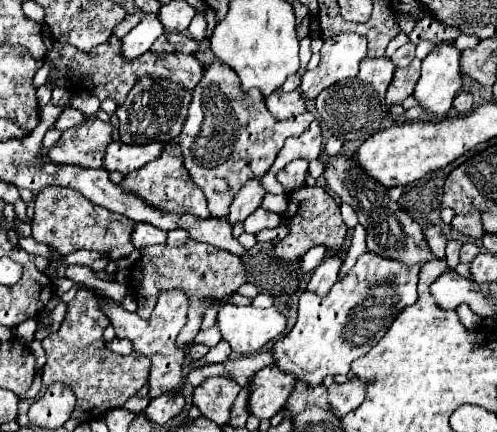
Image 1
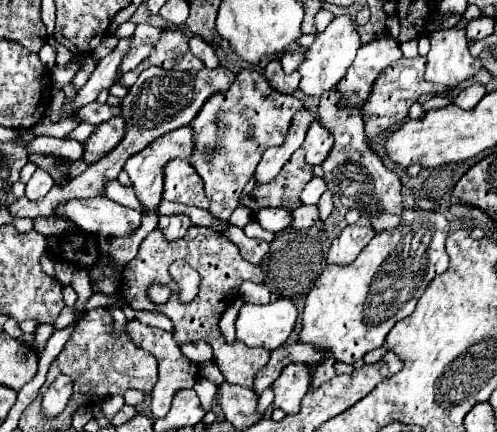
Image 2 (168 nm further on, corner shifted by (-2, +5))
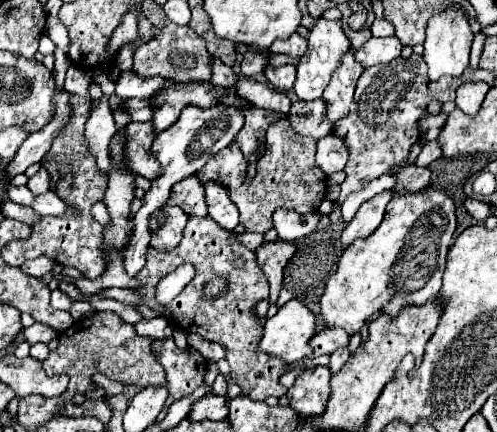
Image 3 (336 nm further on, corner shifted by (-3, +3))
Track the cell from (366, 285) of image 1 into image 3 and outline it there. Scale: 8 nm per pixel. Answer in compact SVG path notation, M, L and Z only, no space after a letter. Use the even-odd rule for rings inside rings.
M433 187L419 193L397 193L387 205L385 219L379 229L367 239L357 239L339 259L337 271L327 279L319 299L325 327L341 327L349 335L361 331L365 321L377 311L381 315L397 315L403 307L425 305L441 289L441 277L447 261L447 251L455 233L455 203L443 191Z

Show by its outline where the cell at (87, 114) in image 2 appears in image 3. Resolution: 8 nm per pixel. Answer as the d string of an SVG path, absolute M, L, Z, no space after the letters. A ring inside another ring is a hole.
M127 99L125 111L129 111L131 121L149 121L151 119L151 103L149 99Z

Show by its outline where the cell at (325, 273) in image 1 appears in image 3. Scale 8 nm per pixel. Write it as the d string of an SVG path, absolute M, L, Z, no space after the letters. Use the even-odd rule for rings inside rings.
M383 191L377 197L365 201L355 213L353 221L341 233L341 247L347 249L355 239L367 239L379 225L385 215L385 207L391 201L391 193Z

